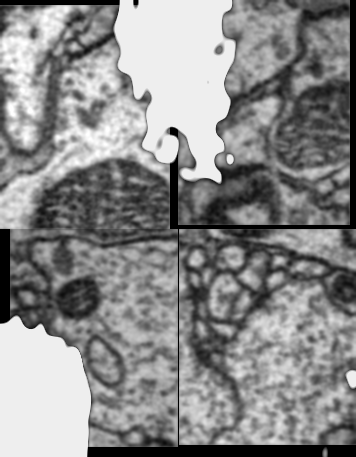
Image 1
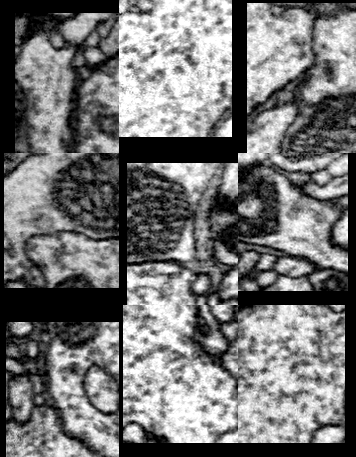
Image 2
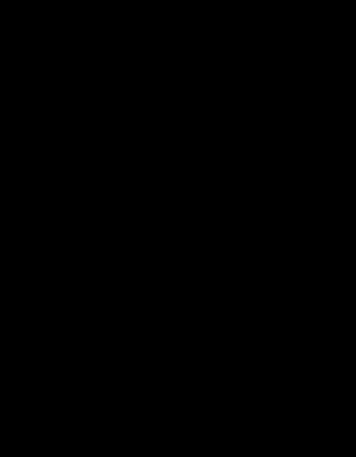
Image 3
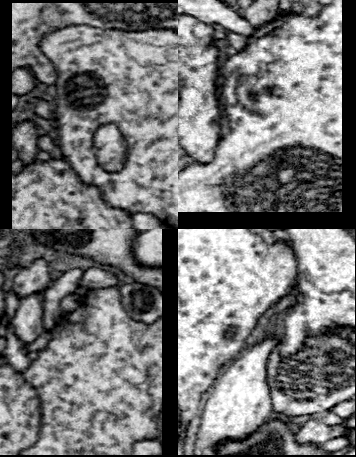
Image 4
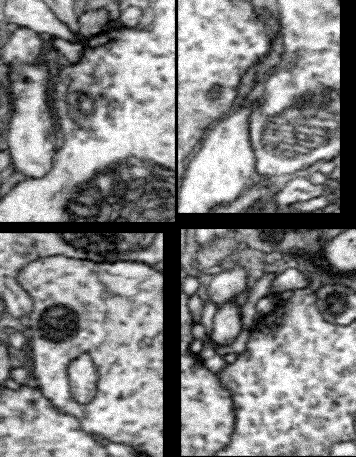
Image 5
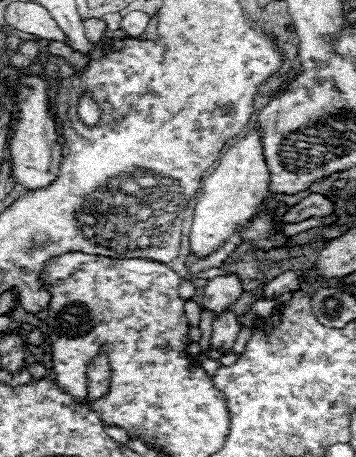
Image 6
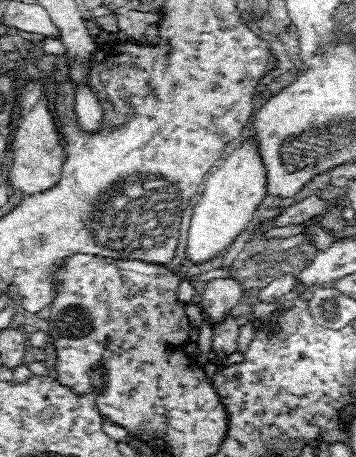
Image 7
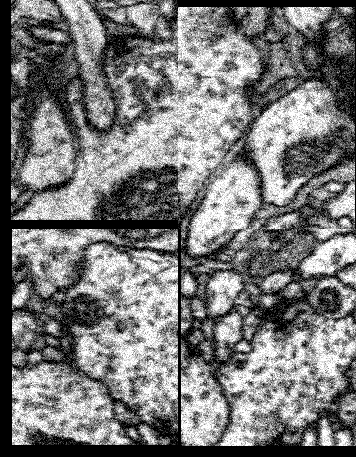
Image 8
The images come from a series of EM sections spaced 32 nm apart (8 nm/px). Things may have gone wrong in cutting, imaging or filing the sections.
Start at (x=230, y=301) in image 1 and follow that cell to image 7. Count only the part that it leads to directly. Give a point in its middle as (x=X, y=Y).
(x=225, y=336)

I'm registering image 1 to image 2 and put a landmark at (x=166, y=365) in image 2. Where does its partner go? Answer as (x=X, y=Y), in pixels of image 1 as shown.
(x=172, y=369)

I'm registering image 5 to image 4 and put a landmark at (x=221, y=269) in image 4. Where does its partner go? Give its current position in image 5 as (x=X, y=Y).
(x=207, y=27)

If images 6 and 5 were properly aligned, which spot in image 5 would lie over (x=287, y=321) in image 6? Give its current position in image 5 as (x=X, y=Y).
(x=290, y=319)

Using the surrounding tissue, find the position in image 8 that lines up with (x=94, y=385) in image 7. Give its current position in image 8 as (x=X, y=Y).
(x=106, y=372)

